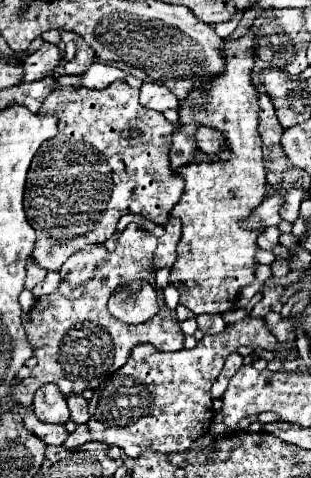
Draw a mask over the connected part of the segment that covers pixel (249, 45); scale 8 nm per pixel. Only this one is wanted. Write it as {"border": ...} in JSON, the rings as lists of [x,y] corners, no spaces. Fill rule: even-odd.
{"border":[[[247,32],[243,38],[231,42],[225,40],[223,44],[225,52],[225,72],[223,76],[211,80],[203,88],[195,88],[195,92],[189,94],[187,100],[179,106],[179,124],[183,132],[175,132],[173,144],[171,144],[171,166],[183,174],[185,178],[185,190],[181,200],[171,210],[171,216],[181,218],[183,222],[183,236],[177,246],[177,262],[171,268],[169,282],[179,290],[181,304],[187,306],[193,314],[225,314],[231,304],[235,304],[239,292],[255,282],[255,254],[259,252],[257,238],[263,234],[263,228],[259,232],[251,232],[243,228],[243,220],[251,216],[251,212],[265,200],[267,196],[267,180],[265,180],[265,168],[263,168],[263,154],[261,154],[261,136],[257,132],[259,124],[259,102],[257,102],[257,88],[251,82],[251,68],[253,68],[253,54],[255,54],[255,40],[253,34]],[[197,126],[211,126],[215,130],[221,130],[225,138],[231,144],[231,158],[227,162],[195,162],[191,164],[193,152],[197,148],[195,144],[195,128]]]}

